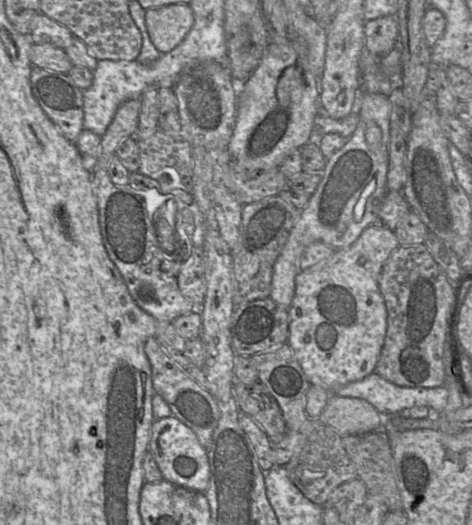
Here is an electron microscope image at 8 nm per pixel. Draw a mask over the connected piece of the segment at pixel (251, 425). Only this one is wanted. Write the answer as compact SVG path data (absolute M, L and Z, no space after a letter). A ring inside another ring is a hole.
M243 412L238 414L238 422L254 448L259 467L263 471L270 471L275 464L269 437L255 420Z

